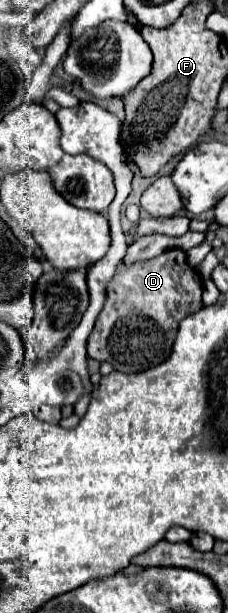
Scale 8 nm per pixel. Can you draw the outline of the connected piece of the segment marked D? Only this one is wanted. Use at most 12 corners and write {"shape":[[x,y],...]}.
{"shape":[[185,250],[109,282],[87,354],[125,374],[159,366],[201,308]]}

